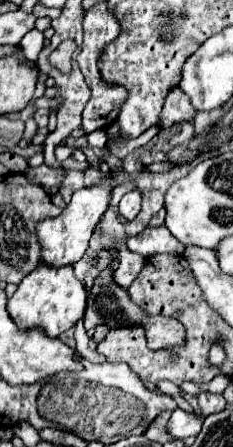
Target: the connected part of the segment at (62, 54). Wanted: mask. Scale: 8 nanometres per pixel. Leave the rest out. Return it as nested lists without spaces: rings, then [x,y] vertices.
[[[56,49],[50,53],[50,63],[60,71],[60,73],[70,73],[70,55],[74,49]]]

